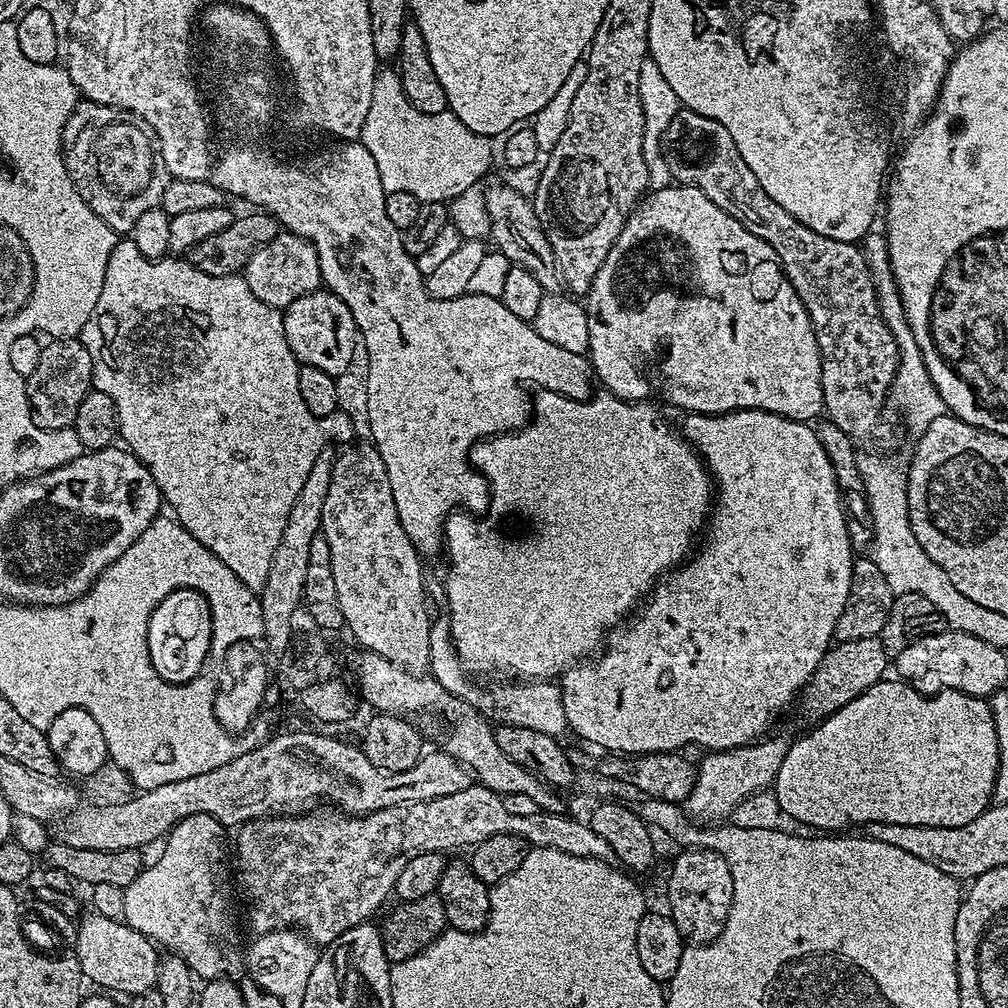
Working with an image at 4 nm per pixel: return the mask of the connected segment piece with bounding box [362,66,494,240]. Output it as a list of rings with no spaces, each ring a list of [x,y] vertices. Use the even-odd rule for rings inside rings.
[[[388,66],[377,71],[370,106],[362,118],[362,142],[374,158],[374,166],[378,166],[378,178],[382,178],[385,190],[394,188],[406,190],[406,194],[414,194],[420,201],[430,204],[441,203],[445,199],[443,196],[457,196],[448,204],[449,221],[458,229],[461,237],[480,240],[491,231],[484,192],[472,188],[476,180],[483,178],[484,171],[491,166],[492,160],[494,164],[491,139],[474,134],[474,130],[462,126],[459,118],[451,114],[421,116],[420,112],[414,110],[410,102],[404,98],[400,77],[393,69],[391,72]]]

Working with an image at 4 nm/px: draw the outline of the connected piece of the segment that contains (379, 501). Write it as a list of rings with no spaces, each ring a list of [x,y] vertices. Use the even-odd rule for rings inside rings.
[[[365,442],[365,444],[356,444],[353,443],[351,446],[353,448],[348,448],[343,453],[342,451],[337,455],[336,460],[333,462],[333,474],[330,475],[330,488],[327,491],[326,502],[323,503],[322,507],[322,518],[320,532],[326,538],[326,542],[330,546],[330,566],[334,570],[334,590],[338,590],[338,606],[342,606],[342,618],[344,619],[344,628],[347,631],[352,631],[352,636],[357,640],[361,645],[361,649],[373,652],[378,654],[382,658],[386,658],[390,662],[394,662],[398,666],[402,666],[408,672],[414,672],[417,674],[424,674],[429,671],[428,663],[432,660],[432,620],[428,617],[428,604],[424,601],[424,568],[420,563],[422,563],[422,557],[419,552],[416,551],[414,542],[410,542],[409,536],[406,535],[406,530],[402,530],[402,522],[398,518],[398,506],[394,506],[394,490],[390,490],[390,474],[386,474],[386,462],[382,462],[382,454],[378,454],[375,444],[371,442]]]

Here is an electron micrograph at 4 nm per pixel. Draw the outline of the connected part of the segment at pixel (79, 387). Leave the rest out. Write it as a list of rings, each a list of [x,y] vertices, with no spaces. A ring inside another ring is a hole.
[[[52,338],[44,344],[42,358],[34,374],[27,378],[28,405],[34,422],[53,432],[72,427],[82,398],[92,388],[92,359],[90,350],[78,338]]]

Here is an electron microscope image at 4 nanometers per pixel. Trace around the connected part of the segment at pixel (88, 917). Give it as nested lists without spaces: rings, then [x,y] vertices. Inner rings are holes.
[[[90,910],[81,915],[77,925],[74,955],[79,962],[80,972],[90,983],[94,983],[112,994],[133,996],[151,991],[158,980],[160,963],[159,951],[155,943],[140,931],[110,918],[105,918]]]

